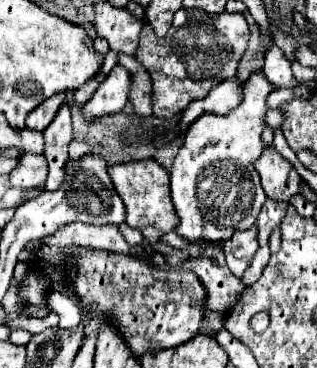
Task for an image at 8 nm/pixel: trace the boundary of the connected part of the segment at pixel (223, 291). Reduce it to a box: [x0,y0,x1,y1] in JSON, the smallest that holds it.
[183,248,245,312]

